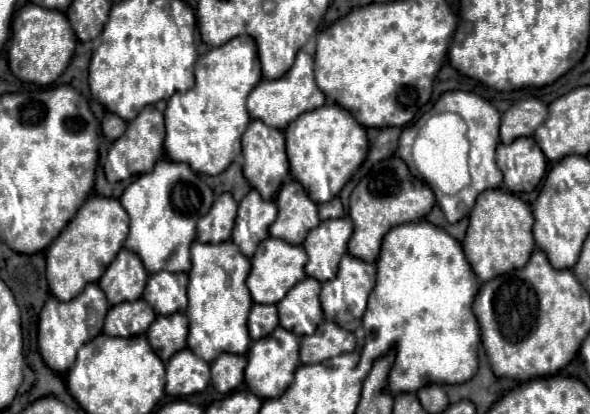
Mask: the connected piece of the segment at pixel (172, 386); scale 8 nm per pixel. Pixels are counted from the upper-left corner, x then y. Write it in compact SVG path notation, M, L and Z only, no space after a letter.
M191 349L175 353L167 363L165 391L173 397L199 393L209 385L209 363L201 361Z

